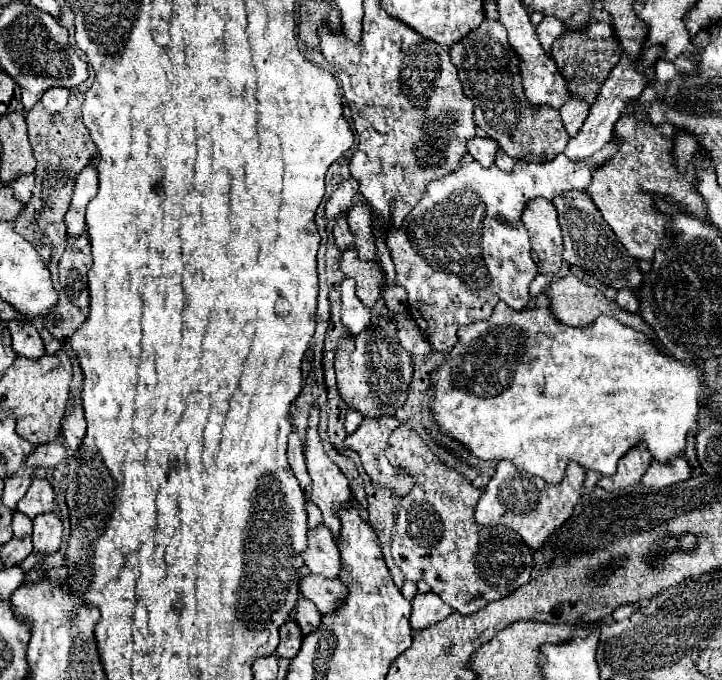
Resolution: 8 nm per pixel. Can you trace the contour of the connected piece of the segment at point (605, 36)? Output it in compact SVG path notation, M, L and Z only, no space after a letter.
M591 18L581 30L563 30L563 34L551 46L551 56L567 82L569 96L585 100L589 106L593 106L597 92L605 82L605 76L609 76L613 66L621 60L621 46L617 44L617 38L613 36L613 26L609 22L599 22Z

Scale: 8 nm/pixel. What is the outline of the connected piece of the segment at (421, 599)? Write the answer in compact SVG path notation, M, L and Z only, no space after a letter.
M427 592L427 594L415 594L415 598L411 600L413 612L411 612L411 628L419 630L419 628L427 628L443 618L447 618L453 608L449 604L445 604L435 592Z

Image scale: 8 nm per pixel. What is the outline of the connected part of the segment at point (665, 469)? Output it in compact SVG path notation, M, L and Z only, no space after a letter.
M675 456L667 464L653 460L651 466L647 468L647 472L643 474L641 484L651 486L651 488L665 488L669 484L677 484L677 482L683 482L687 478L691 478L689 464L685 464L683 456Z

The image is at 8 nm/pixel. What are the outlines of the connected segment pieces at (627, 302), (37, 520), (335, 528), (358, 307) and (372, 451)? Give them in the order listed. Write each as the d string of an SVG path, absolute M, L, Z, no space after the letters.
M619 290L615 302L617 302L621 308L629 310L629 312L637 312L637 310L639 310L639 298L637 298L631 290Z
M53 512L49 514L39 514L33 518L33 554L37 556L47 556L59 550L61 544L61 532L63 524L61 518Z
M313 402L313 408L309 412L309 422L307 422L307 442L305 442L305 464L307 464L307 472L313 480L313 492L311 492L311 500L321 508L323 512L323 522L329 526L329 530L333 532L333 538L337 540L337 532L341 530L341 522L339 522L339 516L337 516L337 510L341 506L347 506L349 504L349 496L351 496L351 490L349 490L349 484L347 484L347 478L343 476L343 472L337 468L337 464L325 454L323 450L323 444L321 444L321 438L317 434L317 424L319 424L319 404Z
M349 278L341 282L341 320L351 334L363 332L371 320L371 310L365 308L363 302L357 298L355 284Z
M381 416L381 418L377 418L377 420L365 418L365 420L359 424L359 428L357 428L351 436L347 436L345 444L359 454L359 458L361 458L361 462L363 462L363 468L365 468L365 472L369 474L369 478L373 480L375 486L379 486L379 488L389 488L389 490L393 490L393 492L405 496L405 494L409 492L409 488L413 486L413 476L409 476L405 470L393 466L393 464L385 458L385 454L383 454L385 444L387 444L387 438L389 438L399 426L401 426L401 420L395 418L395 416Z

